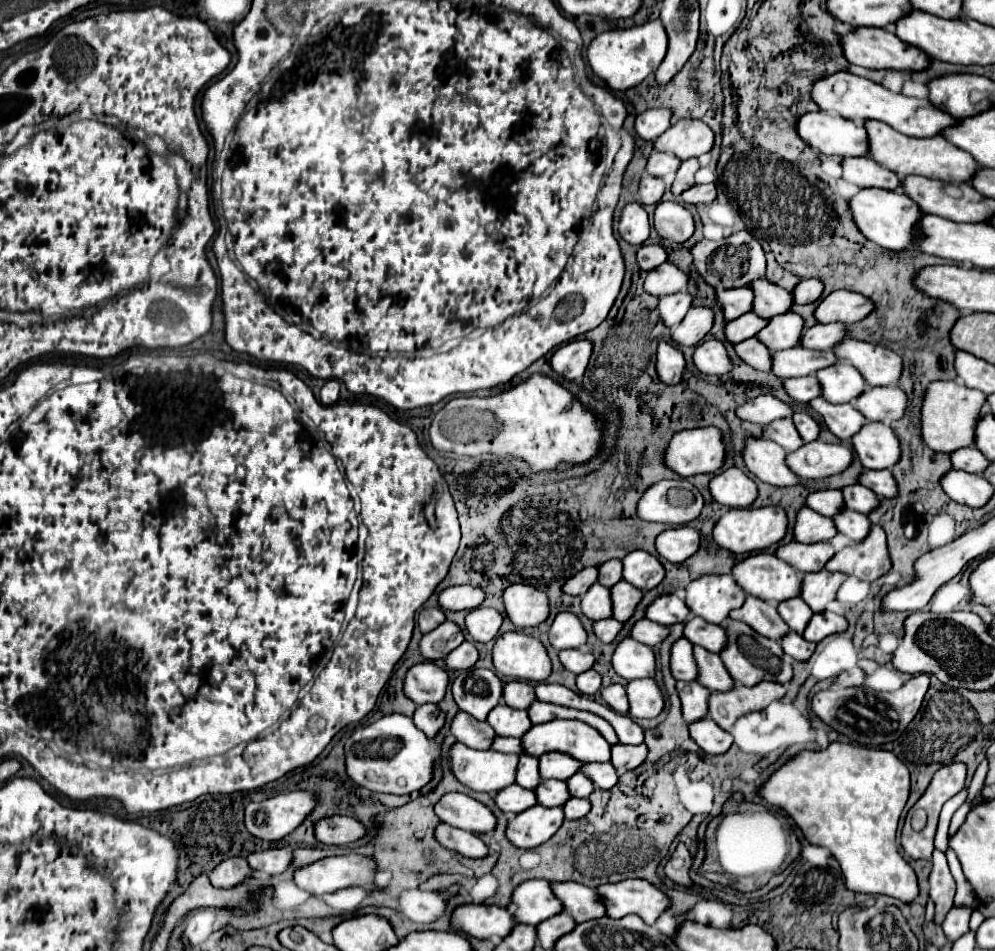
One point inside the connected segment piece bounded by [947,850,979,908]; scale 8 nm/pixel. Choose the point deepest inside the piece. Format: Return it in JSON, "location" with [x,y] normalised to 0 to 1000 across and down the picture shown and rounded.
{"location":[970,942]}

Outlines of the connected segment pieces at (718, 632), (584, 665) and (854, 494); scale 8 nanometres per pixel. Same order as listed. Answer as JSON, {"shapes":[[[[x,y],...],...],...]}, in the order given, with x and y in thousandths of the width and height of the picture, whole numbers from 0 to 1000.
{"shapes":[[[[696,650],[694,654],[688,656],[688,662],[686,662],[686,669],[696,675],[696,677],[703,677],[715,686],[723,686],[727,679],[729,679],[729,662],[721,656],[713,656],[705,650]]],[[[574,681],[574,683],[564,683],[562,686],[562,694],[564,698],[576,707],[576,709],[584,709],[588,705],[592,705],[598,696],[596,688],[590,681]]],[[[863,509],[849,511],[849,513],[845,513],[845,519],[849,526],[849,534],[853,534],[853,536],[873,540],[881,532],[881,522],[869,511],[863,511]]]]}

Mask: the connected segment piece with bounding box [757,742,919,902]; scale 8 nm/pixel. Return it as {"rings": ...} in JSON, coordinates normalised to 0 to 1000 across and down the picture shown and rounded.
{"rings":[[[835,780],[827,789],[807,789],[793,797],[767,826],[761,829],[761,837],[771,841],[775,848],[789,852],[815,887],[827,890],[839,900],[845,909],[853,936],[891,940],[908,948],[916,948],[924,938],[922,921],[899,892],[899,875],[906,852],[914,839],[914,822],[912,805],[897,791]]]}

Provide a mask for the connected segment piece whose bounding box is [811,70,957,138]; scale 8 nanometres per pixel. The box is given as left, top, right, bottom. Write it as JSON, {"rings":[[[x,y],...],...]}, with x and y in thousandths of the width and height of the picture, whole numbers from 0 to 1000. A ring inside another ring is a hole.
{"rings":[[[847,74],[833,78],[833,80],[827,80],[827,82],[821,82],[821,86],[815,88],[815,101],[817,101],[817,107],[827,118],[841,120],[841,122],[847,122],[847,124],[857,126],[857,128],[867,128],[871,124],[879,124],[879,126],[893,130],[895,135],[899,135],[906,141],[920,143],[920,145],[942,143],[948,135],[962,128],[958,122],[940,114],[934,105],[930,107],[924,103],[899,99],[881,86],[875,86],[871,82],[865,82],[865,80],[859,80],[855,76],[847,76]]]}

